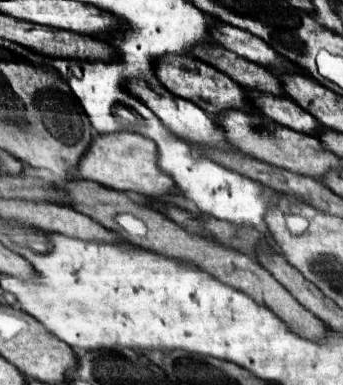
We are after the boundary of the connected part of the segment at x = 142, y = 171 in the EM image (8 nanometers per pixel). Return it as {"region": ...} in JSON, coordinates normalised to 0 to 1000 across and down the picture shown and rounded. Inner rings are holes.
{"region":[[[388,340],[300,345],[271,356],[259,397],[224,423],[224,439],[213,439],[213,460],[259,465],[335,496],[394,496],[423,512],[469,512],[504,501],[510,496],[504,470],[493,470],[493,460],[464,444],[452,418],[458,418],[458,387],[440,361]]]}

